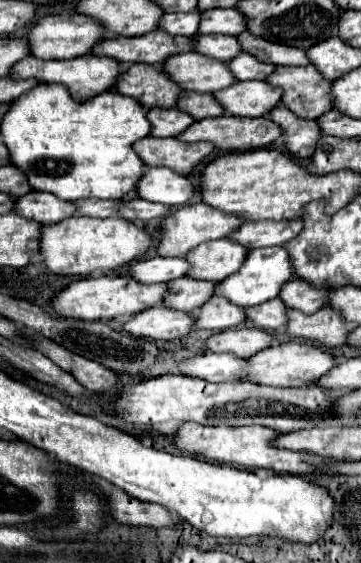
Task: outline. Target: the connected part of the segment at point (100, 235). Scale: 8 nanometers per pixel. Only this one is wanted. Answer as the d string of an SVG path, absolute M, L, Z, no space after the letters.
M71 216L69 220L45 226L41 234L41 254L45 256L47 268L63 276L89 276L95 270L117 270L133 260L143 258L151 246L151 234L121 216Z

